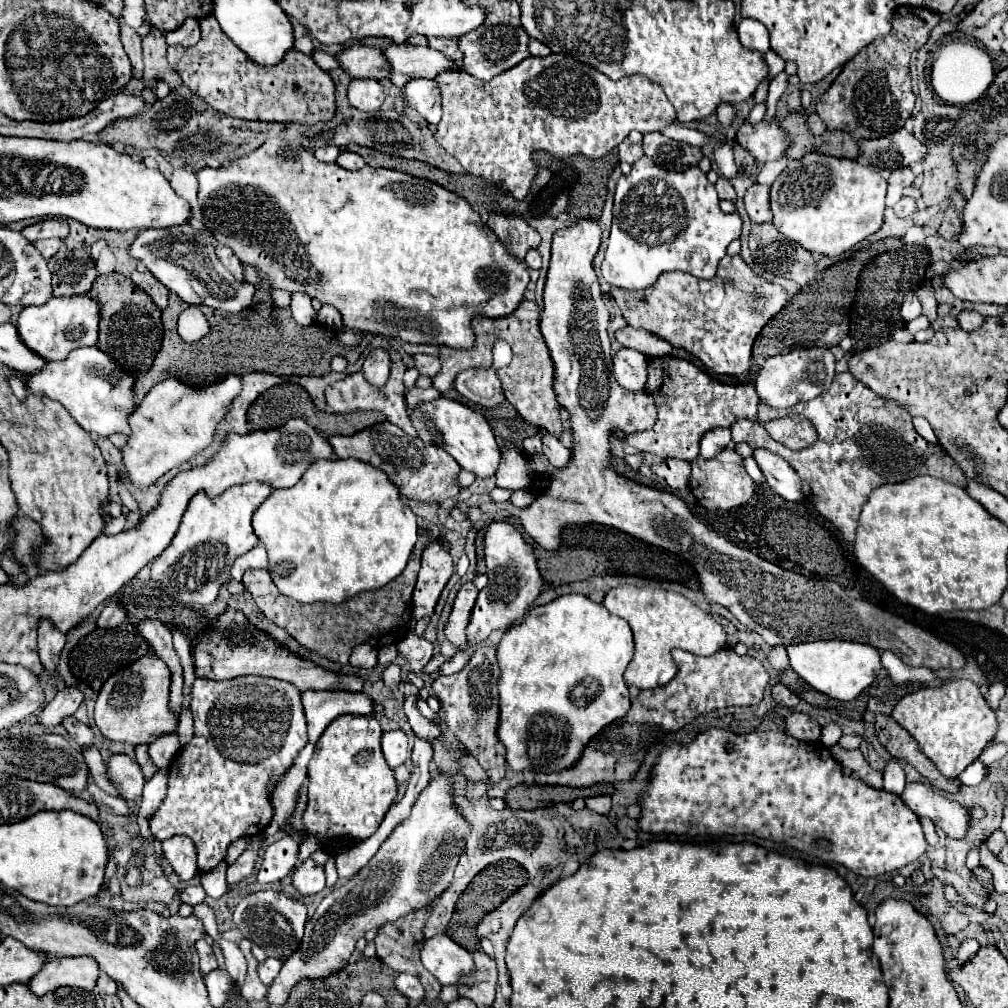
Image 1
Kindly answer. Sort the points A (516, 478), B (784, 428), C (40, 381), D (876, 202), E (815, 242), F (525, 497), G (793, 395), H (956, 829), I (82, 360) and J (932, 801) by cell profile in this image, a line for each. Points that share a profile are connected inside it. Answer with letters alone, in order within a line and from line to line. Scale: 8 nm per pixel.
A
B
C I
D E
F
G
H J

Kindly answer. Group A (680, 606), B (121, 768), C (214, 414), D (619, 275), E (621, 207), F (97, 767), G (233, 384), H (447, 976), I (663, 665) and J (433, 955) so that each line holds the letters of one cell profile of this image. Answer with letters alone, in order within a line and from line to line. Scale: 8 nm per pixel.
A I
B
C G
D E
F
H J

